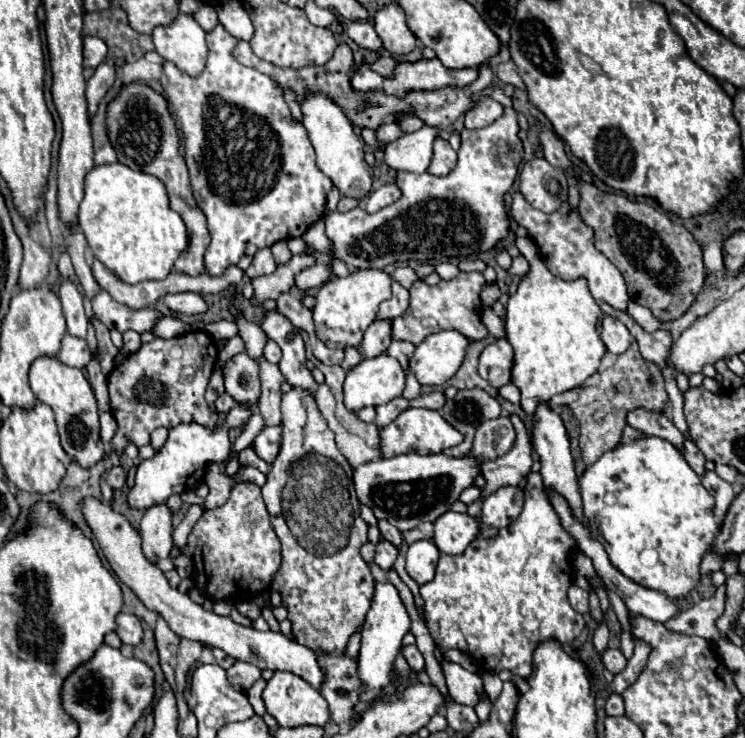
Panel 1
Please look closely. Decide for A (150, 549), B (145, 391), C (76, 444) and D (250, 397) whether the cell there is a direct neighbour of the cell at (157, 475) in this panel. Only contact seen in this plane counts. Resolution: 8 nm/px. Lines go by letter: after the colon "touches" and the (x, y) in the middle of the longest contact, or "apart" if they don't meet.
A: touches (155, 505)
B: touches (196, 423)
C: apart
D: touches (246, 404)

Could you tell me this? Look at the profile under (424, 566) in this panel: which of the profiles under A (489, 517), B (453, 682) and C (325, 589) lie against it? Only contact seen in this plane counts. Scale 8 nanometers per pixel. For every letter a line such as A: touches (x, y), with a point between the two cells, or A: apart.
A: apart
B: apart
C: apart

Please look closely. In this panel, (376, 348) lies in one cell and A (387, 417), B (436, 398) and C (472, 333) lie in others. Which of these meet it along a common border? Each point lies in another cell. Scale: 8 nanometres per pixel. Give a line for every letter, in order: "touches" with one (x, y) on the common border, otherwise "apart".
A: apart
B: apart
C: touches (391, 328)

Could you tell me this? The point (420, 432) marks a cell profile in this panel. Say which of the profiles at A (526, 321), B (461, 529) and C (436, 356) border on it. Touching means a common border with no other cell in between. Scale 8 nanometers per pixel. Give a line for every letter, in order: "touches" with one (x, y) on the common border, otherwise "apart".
A: apart
B: apart
C: apart

